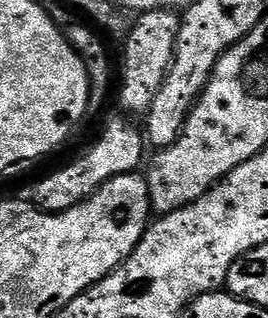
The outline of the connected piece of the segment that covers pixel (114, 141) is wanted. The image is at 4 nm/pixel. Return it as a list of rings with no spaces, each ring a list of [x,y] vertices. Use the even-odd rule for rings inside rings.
[[[109,124],[105,133],[97,140],[97,145],[86,156],[78,158],[74,164],[37,180],[26,192],[24,199],[40,208],[42,212],[62,212],[71,206],[75,206],[86,196],[93,195],[98,188],[102,188],[107,181],[116,176],[122,176],[128,172],[137,172],[140,169],[141,155],[147,149],[146,141],[140,127],[133,124]]]

